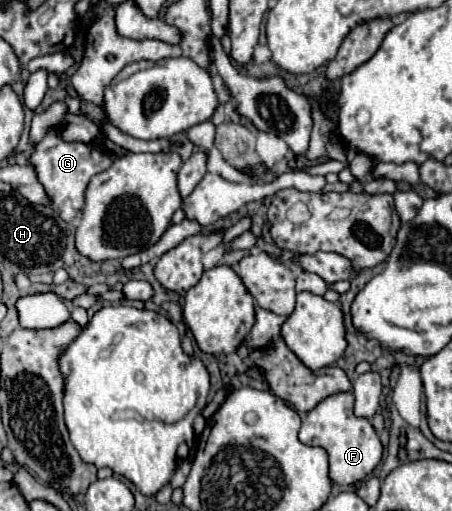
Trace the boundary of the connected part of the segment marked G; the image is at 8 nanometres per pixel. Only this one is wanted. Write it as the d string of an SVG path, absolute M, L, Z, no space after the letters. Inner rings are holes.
M48 130L46 136L34 146L34 152L30 154L30 164L36 170L38 182L44 186L48 198L50 198L50 208L62 216L62 220L72 220L78 216L80 208L84 206L84 190L90 182L92 176L104 172L110 168L112 158L104 150L102 144L98 142L66 142L60 138L58 130Z

